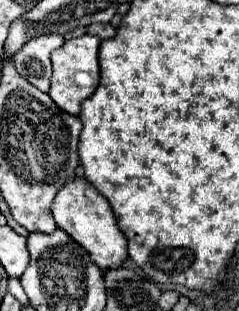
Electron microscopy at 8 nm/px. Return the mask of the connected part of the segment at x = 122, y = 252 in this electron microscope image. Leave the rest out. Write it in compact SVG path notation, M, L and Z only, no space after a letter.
M74 179L66 183L54 203L52 203L52 215L56 219L56 225L68 233L80 247L84 247L90 255L90 259L102 269L110 271L112 267L120 267L124 259L128 257L128 241L124 233L118 229L116 217L108 205L108 201L96 193L96 189L86 179Z

